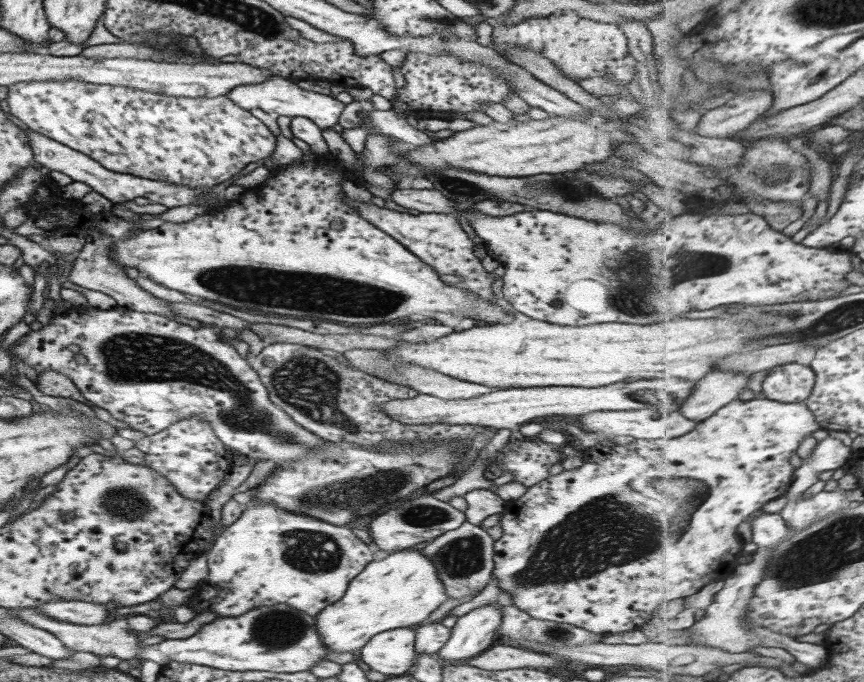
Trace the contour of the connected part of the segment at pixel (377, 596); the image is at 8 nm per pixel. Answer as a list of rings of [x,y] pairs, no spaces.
[[[420,550],[379,555],[354,576],[345,594],[314,615],[314,627],[329,652],[360,650],[373,635],[394,628],[415,628],[447,600],[436,566]]]

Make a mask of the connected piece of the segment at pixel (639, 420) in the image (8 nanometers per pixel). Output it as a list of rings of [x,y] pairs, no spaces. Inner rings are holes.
[[[654,408],[627,411],[595,411],[577,415],[577,422],[581,422],[581,429],[597,434],[598,442],[610,440],[615,436],[631,436],[634,439],[653,440],[653,438],[679,438],[691,432],[698,422],[689,420],[681,411],[658,411]]]

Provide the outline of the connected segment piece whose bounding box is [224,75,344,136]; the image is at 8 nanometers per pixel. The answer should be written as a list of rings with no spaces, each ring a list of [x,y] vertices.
[[[271,75],[260,83],[242,84],[231,87],[225,94],[233,104],[239,108],[249,111],[255,118],[258,118],[273,134],[279,134],[275,119],[277,116],[300,116],[312,120],[320,130],[331,128],[340,118],[344,104],[337,101],[335,97],[323,95],[309,90],[304,90],[289,78],[284,79],[277,75]]]

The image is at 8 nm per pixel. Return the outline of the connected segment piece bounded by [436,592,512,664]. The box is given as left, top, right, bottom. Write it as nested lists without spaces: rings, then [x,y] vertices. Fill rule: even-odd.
[[[500,592],[497,601],[472,608],[457,617],[446,644],[436,653],[443,664],[471,659],[491,646],[493,634],[499,633],[500,606],[511,604],[510,594]]]

